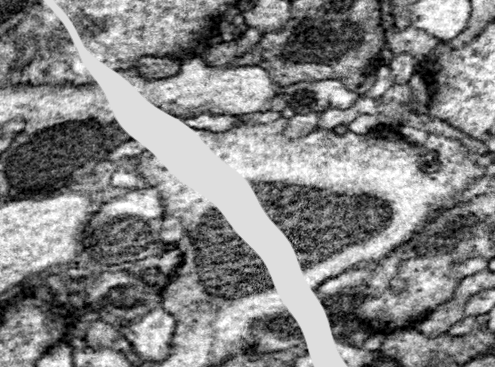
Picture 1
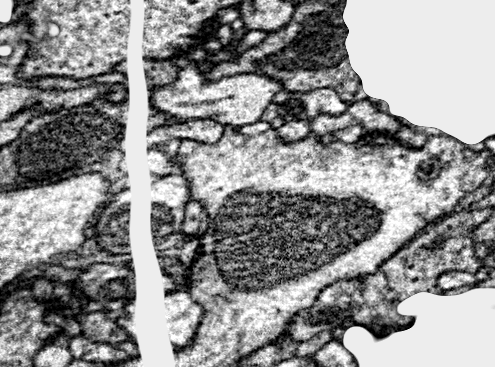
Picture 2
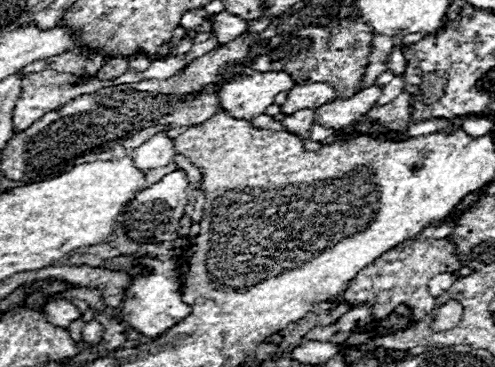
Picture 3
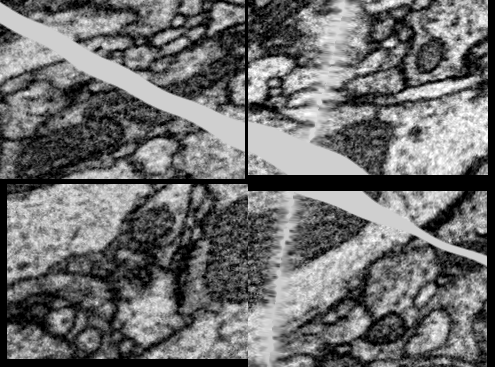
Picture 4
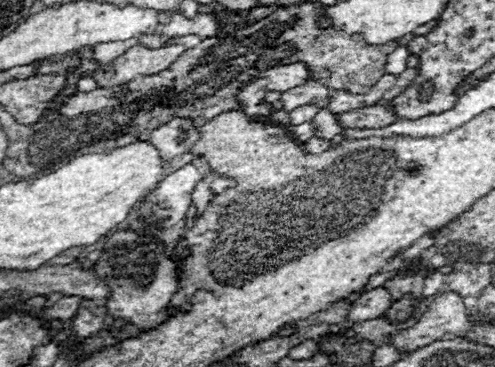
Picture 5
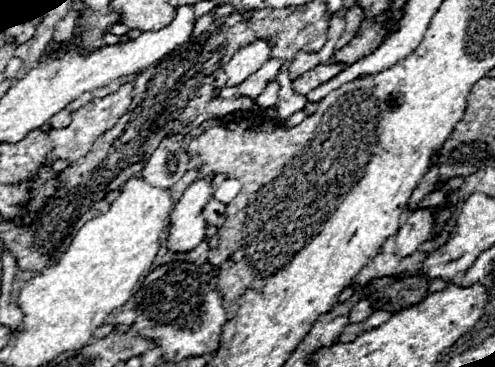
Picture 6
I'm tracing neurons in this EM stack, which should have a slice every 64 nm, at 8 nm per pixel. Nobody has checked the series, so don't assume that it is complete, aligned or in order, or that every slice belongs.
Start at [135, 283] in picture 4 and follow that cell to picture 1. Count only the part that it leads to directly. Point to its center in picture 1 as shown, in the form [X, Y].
[152, 338]

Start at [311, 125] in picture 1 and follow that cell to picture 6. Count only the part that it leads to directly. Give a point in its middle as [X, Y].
[268, 100]

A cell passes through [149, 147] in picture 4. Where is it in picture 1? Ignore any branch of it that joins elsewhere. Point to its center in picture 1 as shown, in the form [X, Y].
[123, 179]

